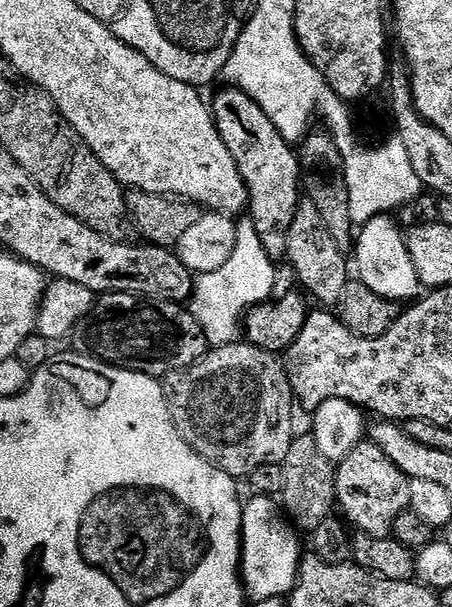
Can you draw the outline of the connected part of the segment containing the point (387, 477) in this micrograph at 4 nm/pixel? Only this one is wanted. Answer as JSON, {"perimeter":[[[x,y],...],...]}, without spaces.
{"perimeter":[[[363,442],[347,458],[336,465],[337,470],[337,504],[358,533],[375,538],[383,538],[392,533],[395,520],[411,508],[411,483],[409,477],[379,450],[372,442]]]}

